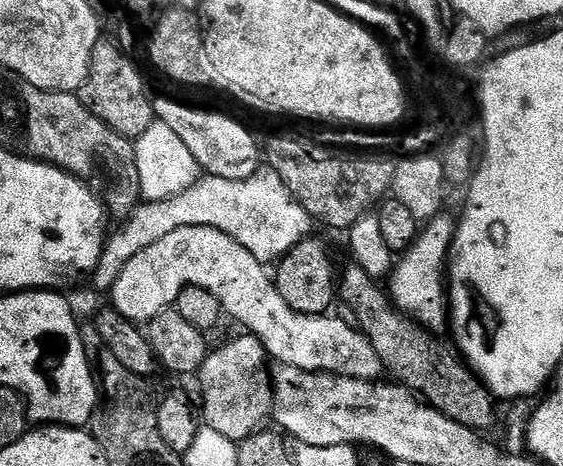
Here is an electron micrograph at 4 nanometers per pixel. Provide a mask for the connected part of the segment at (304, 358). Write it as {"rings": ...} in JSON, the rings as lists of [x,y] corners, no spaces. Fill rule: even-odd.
{"rings":[[[209,226],[194,228],[178,228],[178,232],[170,232],[170,236],[162,236],[158,244],[150,244],[150,248],[142,248],[126,268],[122,268],[122,276],[110,291],[111,309],[117,310],[126,320],[137,324],[147,324],[154,316],[158,316],[169,308],[175,307],[178,296],[187,286],[206,288],[206,292],[214,292],[218,296],[224,313],[230,319],[241,322],[243,329],[256,337],[268,350],[269,355],[281,366],[302,368],[315,374],[336,374],[340,378],[353,378],[375,382],[385,377],[386,371],[382,359],[374,344],[351,321],[343,322],[340,318],[332,318],[328,314],[303,314],[294,312],[286,300],[278,292],[273,275],[266,271],[265,263],[259,262],[238,240],[226,236],[226,232],[218,232]]]}

